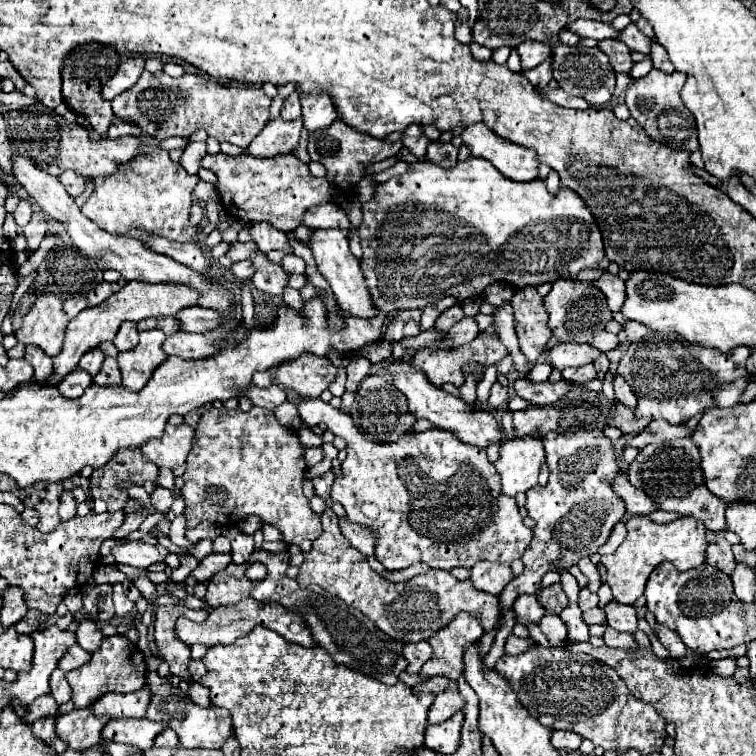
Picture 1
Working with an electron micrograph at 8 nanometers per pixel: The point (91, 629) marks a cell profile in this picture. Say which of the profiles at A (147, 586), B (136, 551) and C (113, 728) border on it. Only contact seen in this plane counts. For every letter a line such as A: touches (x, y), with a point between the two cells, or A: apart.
A: apart
B: apart
C: apart

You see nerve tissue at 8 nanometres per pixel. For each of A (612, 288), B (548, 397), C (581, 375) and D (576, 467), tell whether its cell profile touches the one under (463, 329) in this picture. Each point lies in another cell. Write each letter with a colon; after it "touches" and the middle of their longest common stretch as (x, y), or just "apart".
A: apart
B: apart
C: apart
D: apart

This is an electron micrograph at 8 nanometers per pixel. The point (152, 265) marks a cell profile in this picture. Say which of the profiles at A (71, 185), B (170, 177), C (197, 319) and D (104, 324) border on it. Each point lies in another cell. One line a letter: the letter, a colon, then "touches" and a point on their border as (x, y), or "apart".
A: touches (64, 187)
B: touches (104, 229)
C: touches (209, 308)
D: touches (169, 282)

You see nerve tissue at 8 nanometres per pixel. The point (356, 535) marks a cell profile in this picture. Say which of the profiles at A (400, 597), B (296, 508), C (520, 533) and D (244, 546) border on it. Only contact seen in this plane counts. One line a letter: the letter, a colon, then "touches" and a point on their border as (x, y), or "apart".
A: touches (349, 542)
B: apart
C: touches (369, 529)
D: apart

